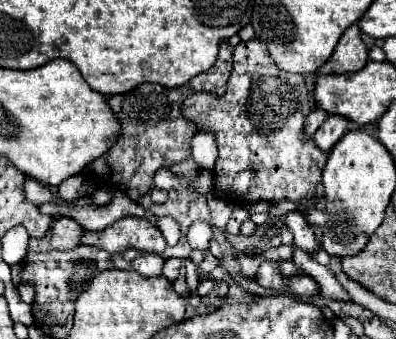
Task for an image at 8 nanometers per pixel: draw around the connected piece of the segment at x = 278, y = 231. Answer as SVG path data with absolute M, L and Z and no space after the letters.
M277 217L277 223L269 221L265 225L259 225L253 235L239 233L239 235L229 235L227 239L229 239L231 247L239 247L239 251L245 255L251 255L253 249L263 253L269 247L279 247L285 243L293 245L293 235L287 229L287 225L283 223L283 217Z

